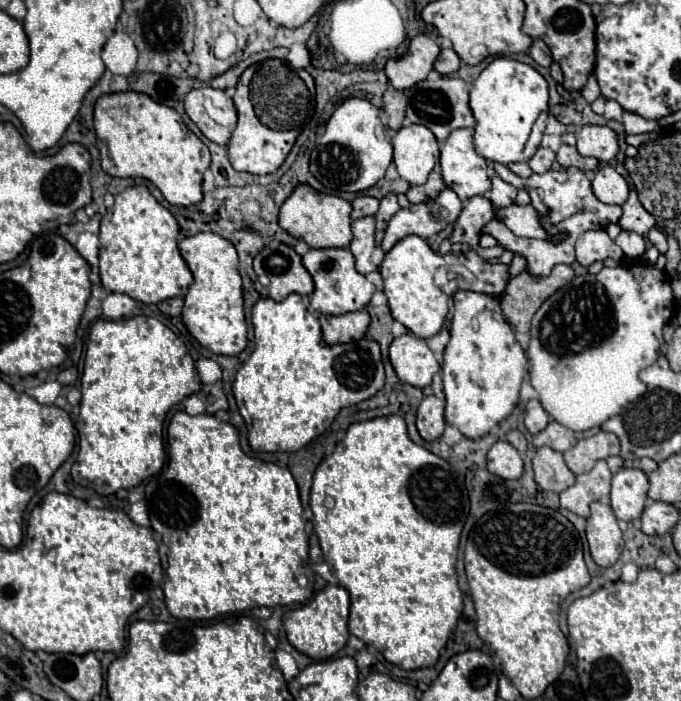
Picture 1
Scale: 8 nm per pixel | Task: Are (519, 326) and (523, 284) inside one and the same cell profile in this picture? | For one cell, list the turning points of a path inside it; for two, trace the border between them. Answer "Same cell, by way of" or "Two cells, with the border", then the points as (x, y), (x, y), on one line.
Same cell, by way of (531, 306)

